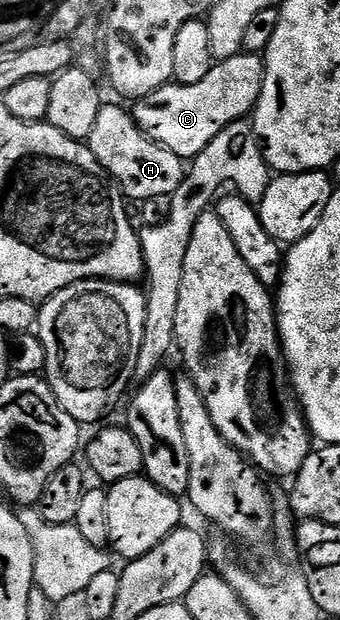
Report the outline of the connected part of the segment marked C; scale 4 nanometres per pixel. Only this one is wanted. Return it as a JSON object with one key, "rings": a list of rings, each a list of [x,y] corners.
{"rings":[[[241,52],[225,62],[216,62],[198,84],[169,84],[150,92],[150,96],[135,99],[136,107],[131,107],[130,113],[147,138],[178,157],[191,160],[204,151],[226,124],[247,119],[255,111],[263,87],[263,57]]]}

